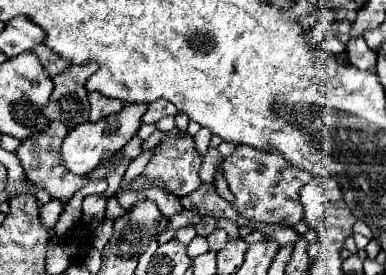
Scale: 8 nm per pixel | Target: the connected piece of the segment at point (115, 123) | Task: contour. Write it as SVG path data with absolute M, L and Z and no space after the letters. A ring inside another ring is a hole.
M127 103L123 111L103 117L97 123L83 123L79 127L75 127L73 131L67 133L67 137L63 139L61 145L61 161L65 165L67 171L77 173L77 175L87 175L91 169L95 169L99 163L109 161L117 151L121 151L123 145L127 145L131 141L131 137L135 137L139 125L141 125L141 115L147 111L145 103Z

